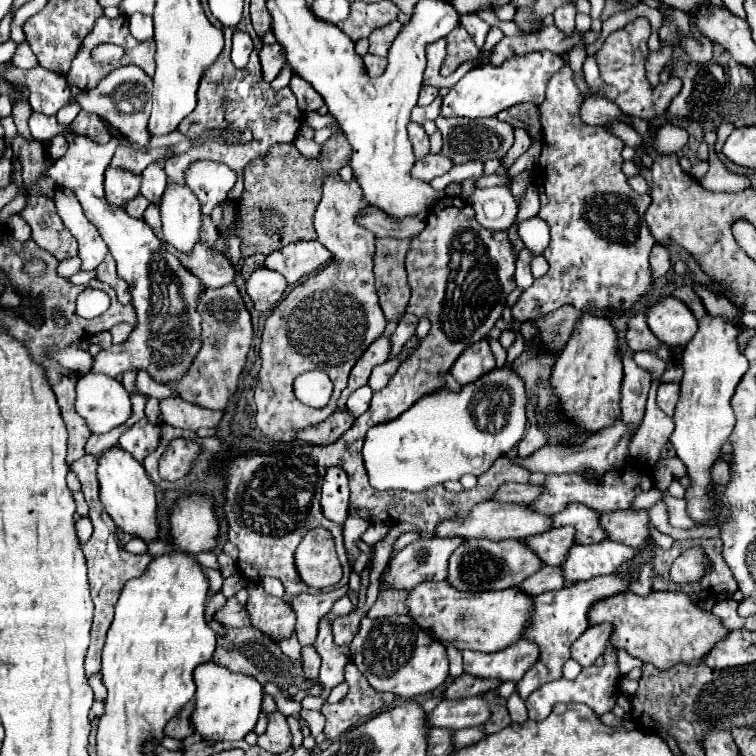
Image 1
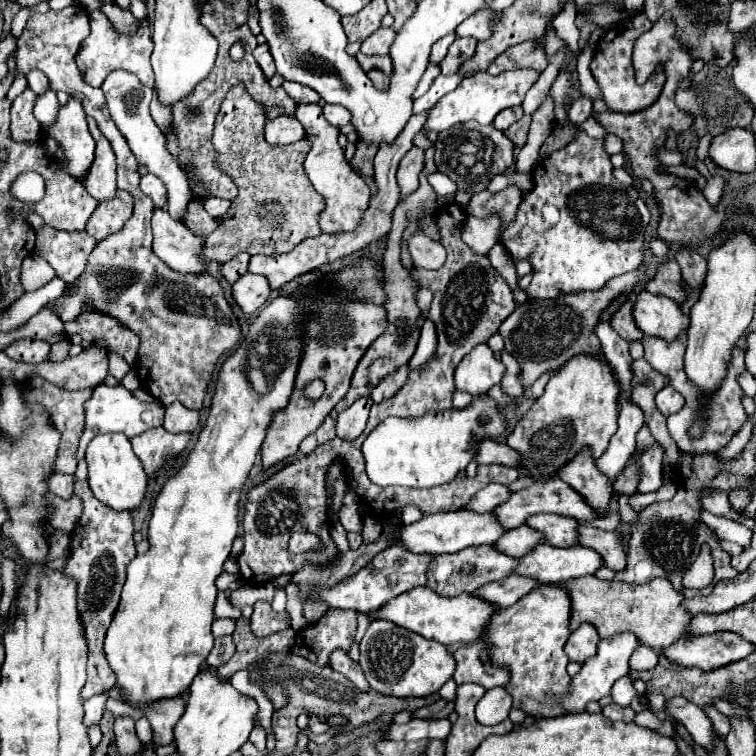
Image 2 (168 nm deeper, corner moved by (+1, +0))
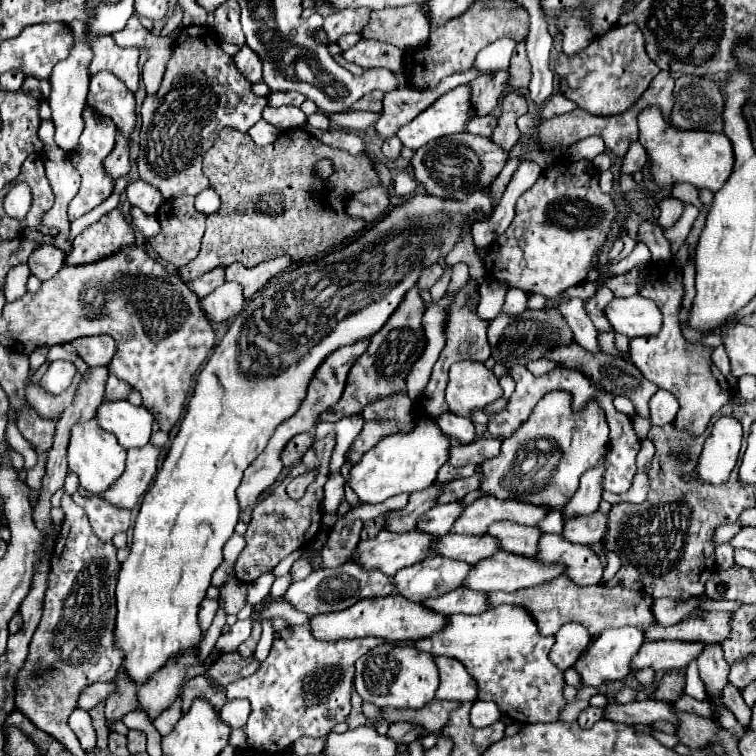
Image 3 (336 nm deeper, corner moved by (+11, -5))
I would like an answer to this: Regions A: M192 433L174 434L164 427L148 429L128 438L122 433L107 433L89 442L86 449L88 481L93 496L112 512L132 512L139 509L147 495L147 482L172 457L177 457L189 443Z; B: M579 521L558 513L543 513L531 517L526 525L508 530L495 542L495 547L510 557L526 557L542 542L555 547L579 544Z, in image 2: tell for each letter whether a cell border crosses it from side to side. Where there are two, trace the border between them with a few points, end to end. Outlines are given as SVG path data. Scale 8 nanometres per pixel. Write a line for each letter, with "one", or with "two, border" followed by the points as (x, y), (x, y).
A: two, border (130, 438), (132, 450), (149, 478)
B: two, border (526, 524), (539, 530), (543, 534), (544, 541)

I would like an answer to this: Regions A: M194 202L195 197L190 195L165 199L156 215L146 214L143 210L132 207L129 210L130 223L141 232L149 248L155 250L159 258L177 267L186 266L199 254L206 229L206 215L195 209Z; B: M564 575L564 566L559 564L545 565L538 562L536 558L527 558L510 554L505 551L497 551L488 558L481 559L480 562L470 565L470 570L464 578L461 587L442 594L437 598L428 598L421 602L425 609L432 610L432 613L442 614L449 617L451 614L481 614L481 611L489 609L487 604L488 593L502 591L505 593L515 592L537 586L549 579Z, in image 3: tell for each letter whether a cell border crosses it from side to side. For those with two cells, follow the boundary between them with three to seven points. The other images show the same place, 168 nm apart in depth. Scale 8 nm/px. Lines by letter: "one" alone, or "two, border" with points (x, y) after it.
A: two, border (156, 215), (160, 229), (146, 239)
B: two, border (461, 587), (474, 590), (487, 593)

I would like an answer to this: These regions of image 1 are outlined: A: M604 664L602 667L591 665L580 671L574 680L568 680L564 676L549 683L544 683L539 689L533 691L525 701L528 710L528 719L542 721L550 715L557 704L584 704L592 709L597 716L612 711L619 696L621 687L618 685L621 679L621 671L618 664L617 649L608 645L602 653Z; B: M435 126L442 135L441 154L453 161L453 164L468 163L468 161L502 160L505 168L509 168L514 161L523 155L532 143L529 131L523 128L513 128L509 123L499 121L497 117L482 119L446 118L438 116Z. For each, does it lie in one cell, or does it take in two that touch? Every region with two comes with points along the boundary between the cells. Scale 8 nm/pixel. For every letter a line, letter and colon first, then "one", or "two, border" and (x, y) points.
A: one
B: two, border (514, 128), (513, 143), (502, 159)

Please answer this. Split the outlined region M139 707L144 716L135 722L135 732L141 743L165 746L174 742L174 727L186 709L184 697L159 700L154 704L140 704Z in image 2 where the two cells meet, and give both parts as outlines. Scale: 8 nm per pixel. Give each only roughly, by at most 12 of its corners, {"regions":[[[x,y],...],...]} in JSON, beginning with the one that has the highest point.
{"regions":[[[184,697],[139,707],[153,728],[154,746],[174,742]],[[145,715],[135,722],[141,743],[153,744],[151,724]]]}

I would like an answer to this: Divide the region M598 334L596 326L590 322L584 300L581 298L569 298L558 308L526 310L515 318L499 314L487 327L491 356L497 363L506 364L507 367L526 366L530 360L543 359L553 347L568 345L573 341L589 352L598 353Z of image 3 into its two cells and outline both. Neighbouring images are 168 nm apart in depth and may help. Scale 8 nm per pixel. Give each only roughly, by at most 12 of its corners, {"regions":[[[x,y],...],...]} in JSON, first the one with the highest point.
{"regions":[[[569,298],[557,308],[574,342],[600,352],[599,332],[584,300]],[[555,307],[499,314],[491,356],[507,367],[543,359],[574,341]]]}

